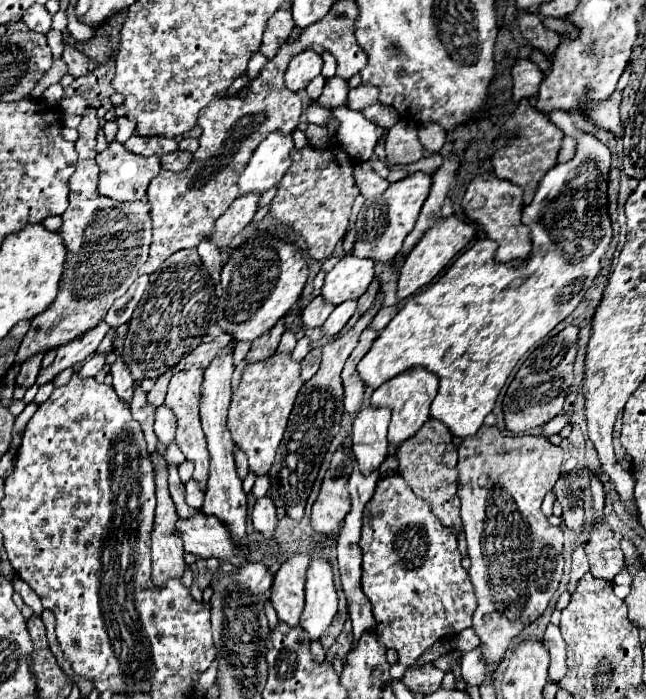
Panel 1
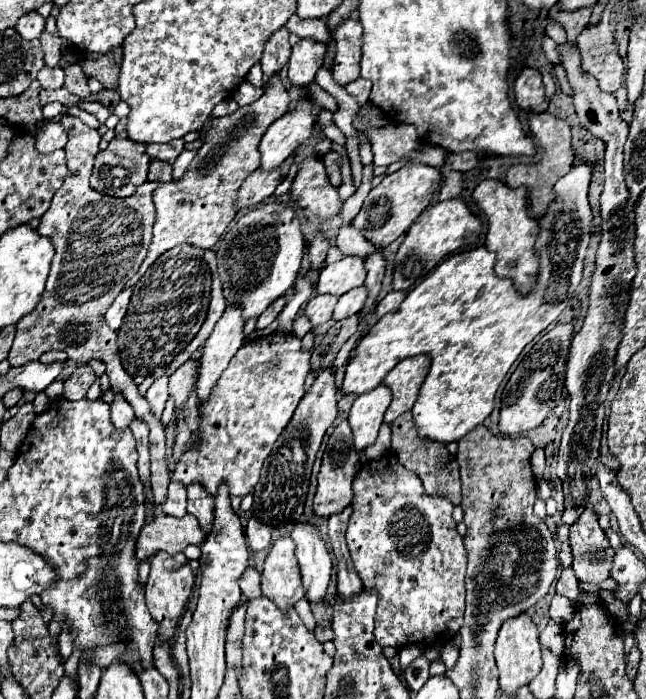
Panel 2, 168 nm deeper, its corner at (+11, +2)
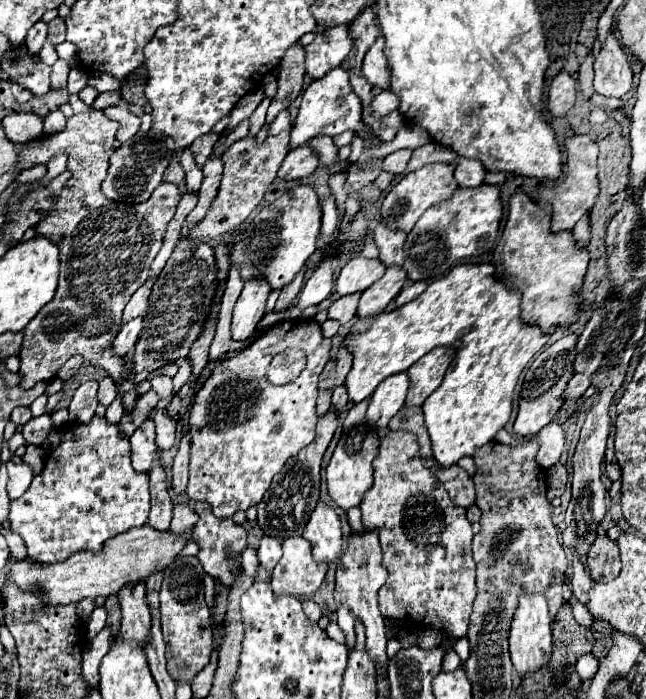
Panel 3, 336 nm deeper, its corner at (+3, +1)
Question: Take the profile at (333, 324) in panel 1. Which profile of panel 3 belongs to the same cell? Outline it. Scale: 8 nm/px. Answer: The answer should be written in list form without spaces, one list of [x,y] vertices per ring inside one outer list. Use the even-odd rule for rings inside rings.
[[[388,268],[380,280],[376,280],[370,288],[366,288],[362,292],[356,316],[372,318],[372,316],[384,312],[384,308],[400,292],[404,282],[406,282],[406,272],[402,268]]]

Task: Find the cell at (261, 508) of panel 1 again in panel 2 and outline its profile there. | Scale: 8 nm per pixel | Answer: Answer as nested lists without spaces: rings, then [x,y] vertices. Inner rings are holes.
[[[252,517],[248,521],[248,527],[246,527],[246,539],[248,539],[248,547],[256,553],[256,551],[262,551],[270,545],[272,541],[272,529],[268,525],[262,525],[256,517]]]

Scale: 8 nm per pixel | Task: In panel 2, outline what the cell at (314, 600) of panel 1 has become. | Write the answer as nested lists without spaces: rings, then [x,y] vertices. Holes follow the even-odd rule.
[[[298,523],[292,529],[292,539],[296,543],[296,557],[302,571],[302,583],[306,587],[308,601],[320,601],[326,593],[332,557],[316,525]]]

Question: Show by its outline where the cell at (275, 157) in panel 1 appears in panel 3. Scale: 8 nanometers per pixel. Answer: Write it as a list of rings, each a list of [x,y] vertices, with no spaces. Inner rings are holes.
[[[342,66],[330,70],[326,76],[322,76],[320,80],[314,80],[304,92],[302,92],[302,104],[300,104],[300,112],[298,112],[298,118],[290,130],[290,142],[288,142],[288,148],[294,150],[298,146],[304,146],[308,144],[312,138],[316,136],[336,136],[340,132],[346,132],[346,130],[352,130],[352,132],[364,132],[368,134],[372,140],[380,142],[372,130],[364,124],[362,120],[362,104],[358,100],[358,96],[352,92],[352,86],[348,82],[348,74],[344,72]]]

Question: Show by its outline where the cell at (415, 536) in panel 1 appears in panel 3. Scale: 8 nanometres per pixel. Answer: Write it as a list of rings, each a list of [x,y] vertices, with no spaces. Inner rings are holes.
[[[388,432],[388,436],[380,440],[380,452],[374,460],[374,484],[366,492],[360,508],[364,528],[374,528],[378,532],[382,566],[390,574],[384,588],[378,592],[382,616],[396,622],[410,620],[420,628],[440,630],[454,638],[466,636],[472,602],[476,596],[476,564],[470,550],[474,534],[466,518],[466,510],[454,506],[444,486],[430,474],[426,466],[422,466],[416,436],[410,432]]]

